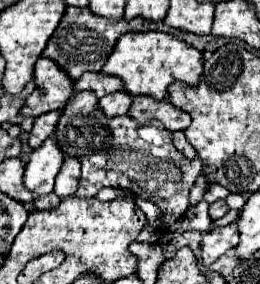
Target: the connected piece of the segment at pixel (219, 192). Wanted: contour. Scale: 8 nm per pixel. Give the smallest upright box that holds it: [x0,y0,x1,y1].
[204,183,228,203]

